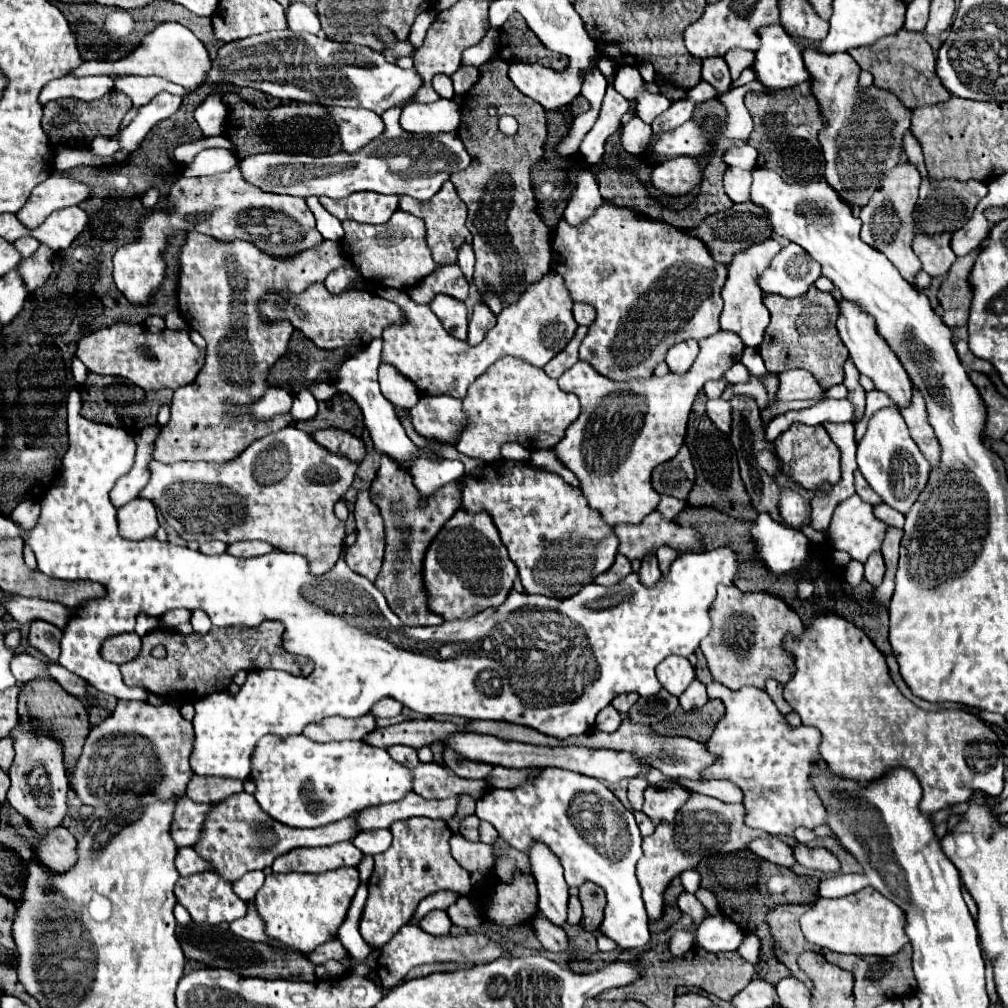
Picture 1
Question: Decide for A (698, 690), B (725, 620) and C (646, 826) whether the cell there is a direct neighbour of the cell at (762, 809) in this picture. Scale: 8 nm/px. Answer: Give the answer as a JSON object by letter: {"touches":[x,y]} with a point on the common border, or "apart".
{"A":{"touches":[707,692]},"B":{"touches":[739,688]},"C":"apart"}

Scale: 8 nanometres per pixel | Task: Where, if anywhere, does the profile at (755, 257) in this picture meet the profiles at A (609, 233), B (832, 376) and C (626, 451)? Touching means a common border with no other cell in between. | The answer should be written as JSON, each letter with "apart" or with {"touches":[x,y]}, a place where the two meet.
{"A":{"touches":[722,297]},"B":{"touches":[769,319]},"C":{"touches":[735,332]}}

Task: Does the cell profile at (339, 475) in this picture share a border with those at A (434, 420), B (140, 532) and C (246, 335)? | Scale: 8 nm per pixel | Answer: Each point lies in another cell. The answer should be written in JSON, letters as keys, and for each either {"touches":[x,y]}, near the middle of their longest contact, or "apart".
{"A":"apart","B":{"touches":[150,500]},"C":{"touches":[227,460]}}

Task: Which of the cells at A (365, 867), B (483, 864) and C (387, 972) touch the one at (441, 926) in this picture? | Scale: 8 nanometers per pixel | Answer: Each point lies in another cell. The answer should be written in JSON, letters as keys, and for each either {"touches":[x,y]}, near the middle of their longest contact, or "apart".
{"A":"apart","B":"apart","C":{"touches":[431,934]}}

